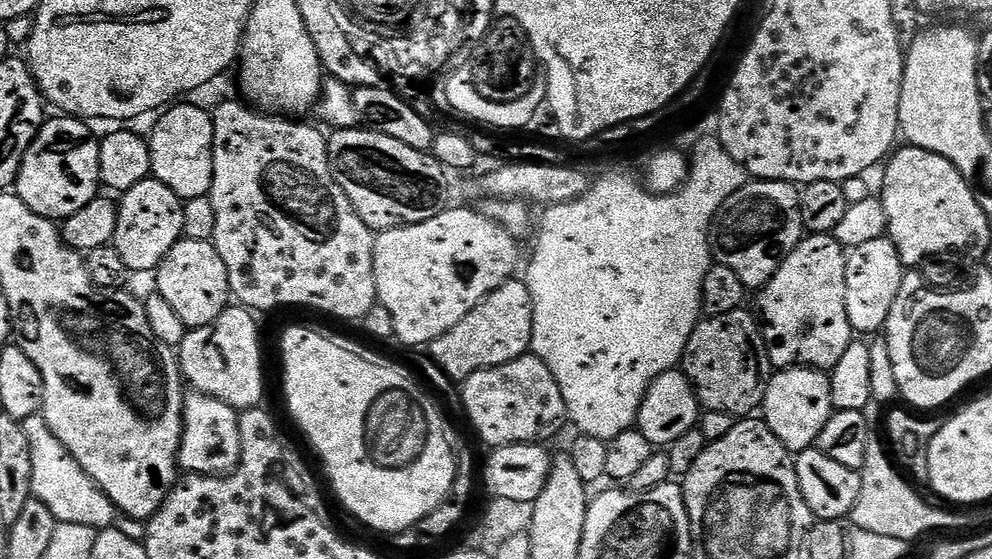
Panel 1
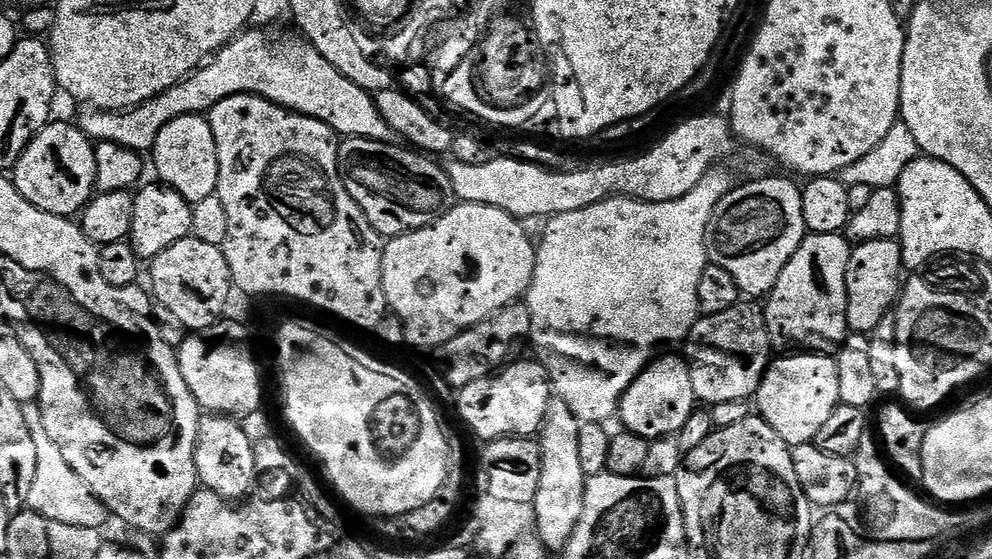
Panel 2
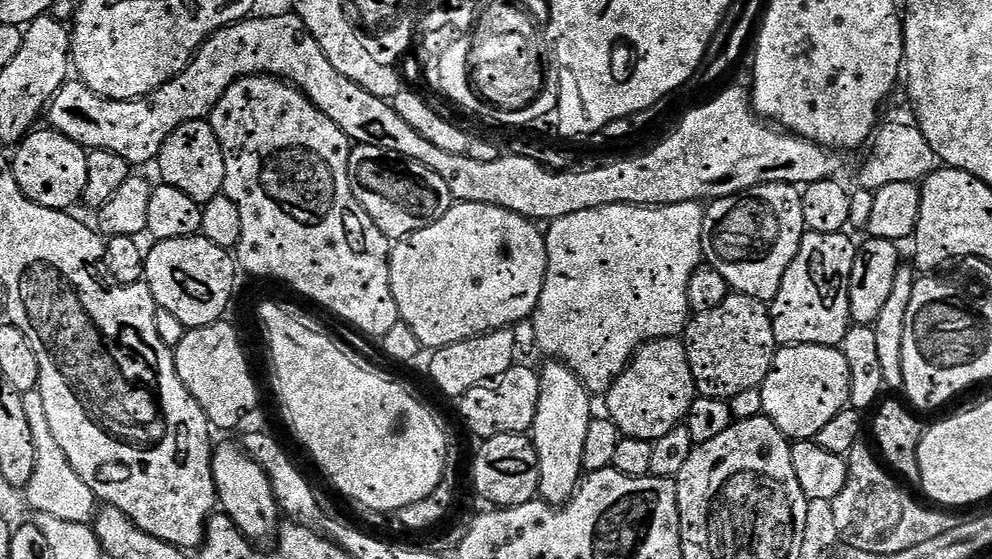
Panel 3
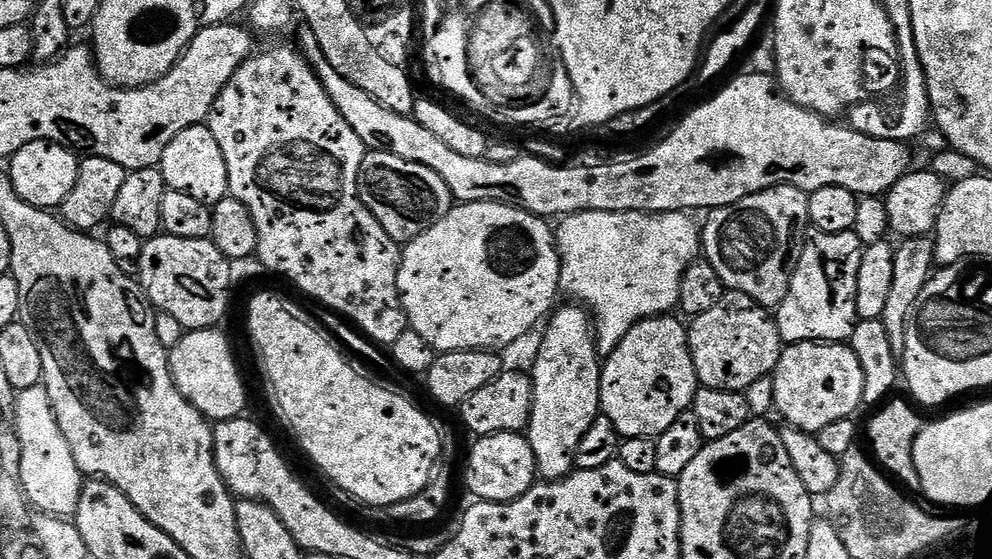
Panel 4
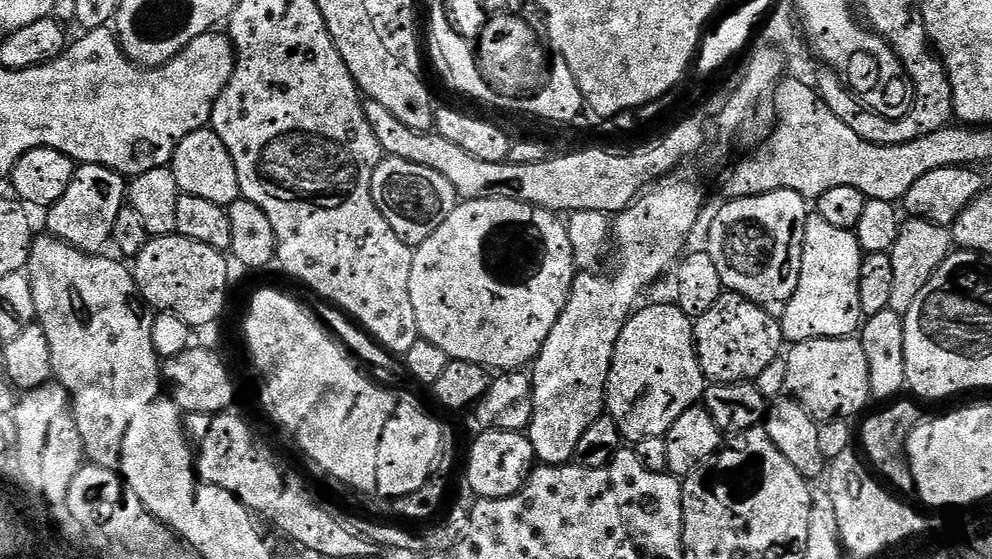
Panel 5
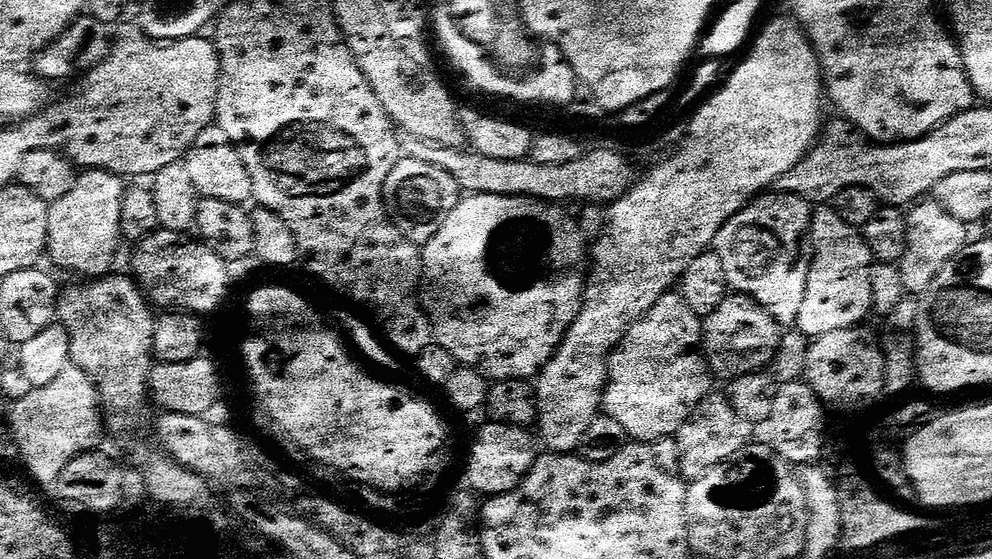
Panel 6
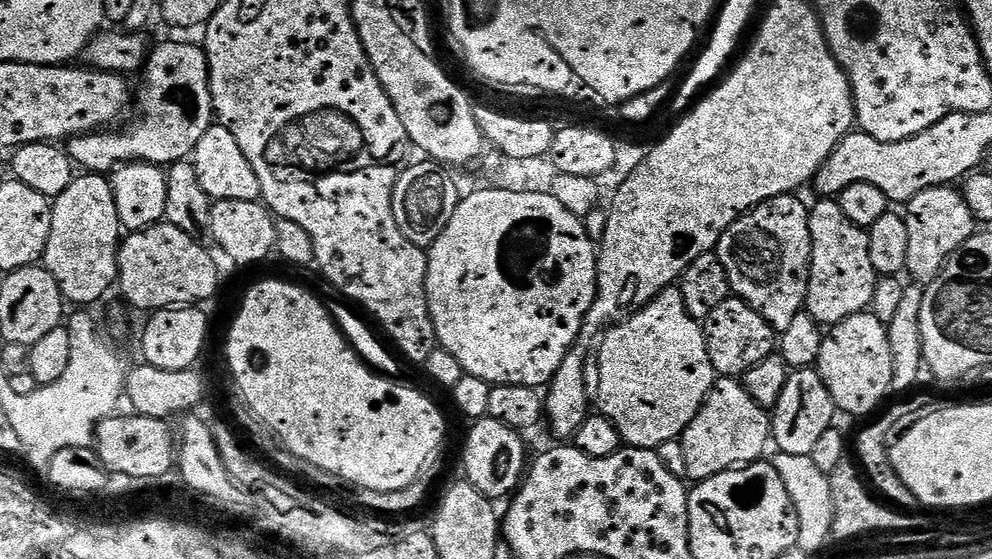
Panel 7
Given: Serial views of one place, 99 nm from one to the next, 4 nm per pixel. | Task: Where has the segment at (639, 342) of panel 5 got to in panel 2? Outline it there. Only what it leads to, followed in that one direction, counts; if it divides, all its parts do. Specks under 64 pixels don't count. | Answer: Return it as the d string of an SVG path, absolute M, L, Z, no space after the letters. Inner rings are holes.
M672 354L661 355L644 368L620 400L618 420L624 423L621 425L650 442L660 440L663 436L677 435L682 426L686 426L686 418L690 418L690 414L698 408L687 359L680 354L668 355Z

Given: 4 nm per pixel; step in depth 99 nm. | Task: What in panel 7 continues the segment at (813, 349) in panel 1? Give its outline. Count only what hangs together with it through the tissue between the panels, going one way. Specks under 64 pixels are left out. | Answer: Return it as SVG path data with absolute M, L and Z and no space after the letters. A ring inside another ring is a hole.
M820 198L808 213L812 239L812 265L808 275L806 311L821 326L831 326L872 307L878 279L870 263L870 238L842 210L839 199Z

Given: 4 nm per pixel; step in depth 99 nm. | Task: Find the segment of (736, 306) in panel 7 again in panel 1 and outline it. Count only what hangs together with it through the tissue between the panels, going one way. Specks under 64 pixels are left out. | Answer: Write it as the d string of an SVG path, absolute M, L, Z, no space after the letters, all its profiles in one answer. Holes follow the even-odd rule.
M747 307L735 308L721 316L701 319L684 351L682 371L696 392L696 399L707 410L722 410L737 418L747 417L764 403L765 385L760 368L767 369L768 352L757 321Z

